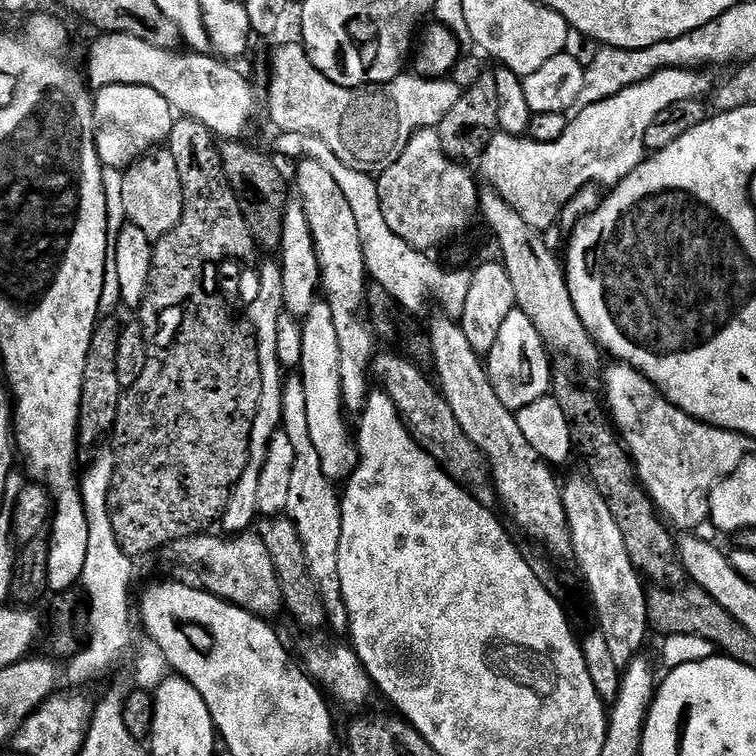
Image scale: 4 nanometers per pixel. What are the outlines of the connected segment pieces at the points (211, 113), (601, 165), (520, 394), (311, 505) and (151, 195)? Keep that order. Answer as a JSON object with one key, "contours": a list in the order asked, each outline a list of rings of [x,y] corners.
{"contours":[[[[109,32],[101,35],[92,46],[88,56],[86,80],[93,89],[125,84],[126,86],[146,86],[158,90],[166,102],[181,117],[202,122],[212,135],[224,140],[239,141],[248,128],[252,115],[256,112],[256,96],[252,84],[231,63],[212,54],[201,54],[191,50],[169,50],[150,46],[142,38],[130,34]]],[[[667,68],[665,72],[659,72],[649,80],[622,90],[608,100],[577,111],[576,120],[574,116],[568,121],[566,134],[562,134],[562,138],[558,138],[558,142],[553,144],[540,144],[531,138],[498,134],[492,139],[490,146],[486,146],[486,154],[478,161],[479,167],[484,167],[487,187],[496,191],[532,228],[545,230],[551,224],[555,225],[570,200],[580,191],[595,185],[595,180],[601,180],[607,186],[615,186],[643,164],[646,159],[646,130],[650,130],[654,118],[658,118],[678,102],[707,97],[707,92],[711,93],[714,88],[708,75],[704,70]]],[[[514,311],[506,322],[502,322],[502,330],[498,332],[498,342],[492,351],[487,353],[486,365],[490,382],[494,391],[498,394],[499,401],[512,412],[519,412],[521,408],[530,406],[530,402],[538,402],[546,395],[549,395],[552,386],[552,361],[549,349],[546,347],[543,338],[539,336],[538,330],[532,318],[527,317],[522,311]]],[[[289,375],[284,381],[282,430],[294,446],[294,475],[290,477],[290,502],[287,515],[294,522],[298,536],[302,538],[306,550],[306,562],[316,579],[322,602],[328,615],[327,627],[336,632],[347,633],[348,607],[342,598],[342,578],[338,574],[338,556],[342,542],[341,493],[337,485],[322,470],[322,461],[318,459],[318,450],[310,442],[310,425],[306,422],[306,390],[299,375]]],[[[153,150],[123,169],[122,199],[127,223],[138,226],[142,234],[163,238],[172,233],[182,218],[184,191],[178,174],[178,162],[167,150]]]]}

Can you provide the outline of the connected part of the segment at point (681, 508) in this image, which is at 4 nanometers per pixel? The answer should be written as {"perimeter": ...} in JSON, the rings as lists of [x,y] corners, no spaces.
{"perimeter":[[[619,362],[613,365],[606,376],[606,402],[619,438],[635,465],[640,484],[655,504],[659,515],[673,529],[699,529],[700,523],[709,519],[711,491],[730,474],[734,474],[734,470],[738,470],[738,466],[747,456],[753,455],[754,441],[734,430],[715,428],[706,422],[695,420],[690,414],[671,404],[636,368]]]}

